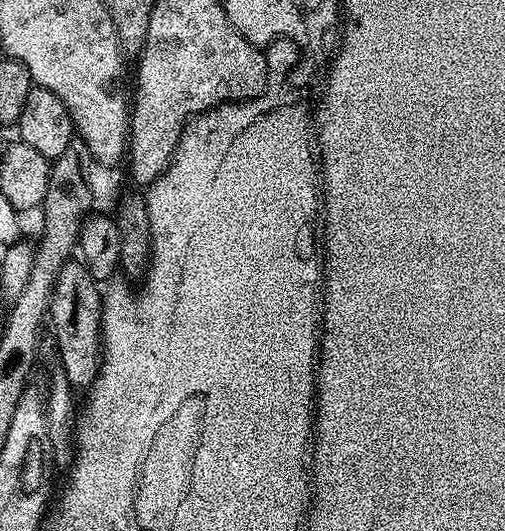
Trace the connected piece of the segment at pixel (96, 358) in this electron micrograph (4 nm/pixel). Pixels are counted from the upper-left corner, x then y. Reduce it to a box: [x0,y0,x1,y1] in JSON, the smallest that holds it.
[49,261,105,388]

